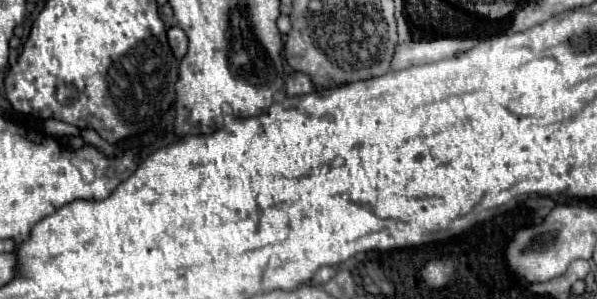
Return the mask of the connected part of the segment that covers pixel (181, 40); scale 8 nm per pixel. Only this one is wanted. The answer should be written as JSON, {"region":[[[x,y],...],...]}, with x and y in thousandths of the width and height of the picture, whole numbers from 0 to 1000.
{"region":[[[286,90],[280,104],[280,130],[283,130],[283,157],[290,171],[290,184],[296,197],[307,197],[307,184],[313,177],[313,117],[307,110],[307,97],[300,90]]]}

